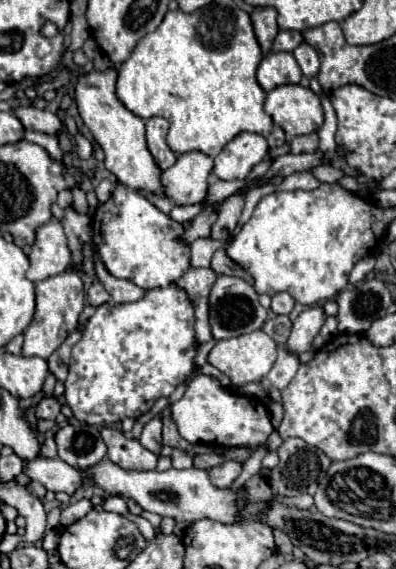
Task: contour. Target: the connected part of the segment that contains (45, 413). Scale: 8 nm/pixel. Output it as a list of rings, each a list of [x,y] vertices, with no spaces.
[[[43,398],[35,408],[35,416],[45,420],[55,420],[59,410],[61,410],[61,404],[57,402],[57,398]]]

